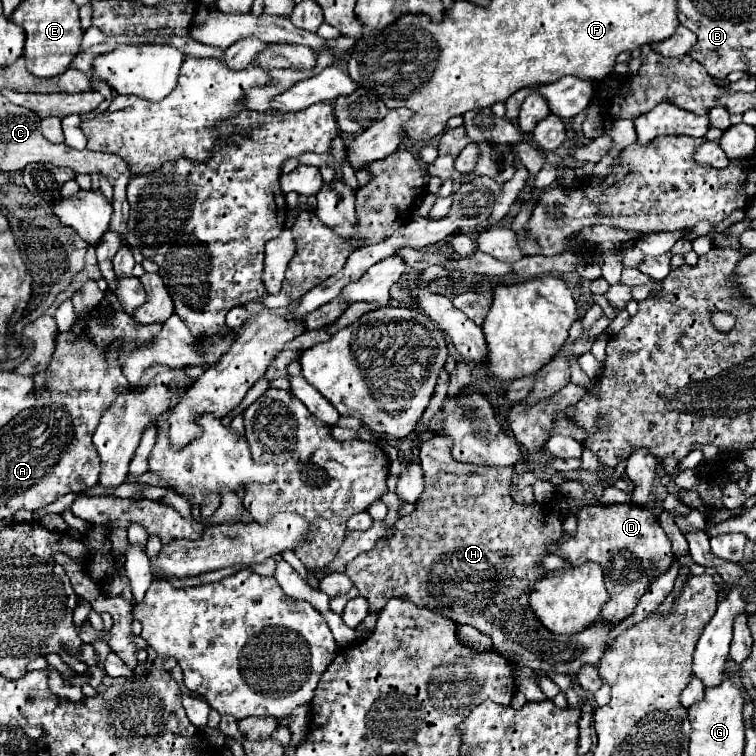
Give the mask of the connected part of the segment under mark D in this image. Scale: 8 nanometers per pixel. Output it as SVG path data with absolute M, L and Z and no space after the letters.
M633 503L617 505L589 505L577 515L575 537L563 535L557 543L549 545L549 551L569 559L573 565L583 565L595 561L603 569L605 585L611 595L609 603L601 609L601 619L607 623L617 623L625 619L633 605L641 599L641 593L651 585L651 575L657 563L673 563L671 541L659 525L659 519L647 509Z

